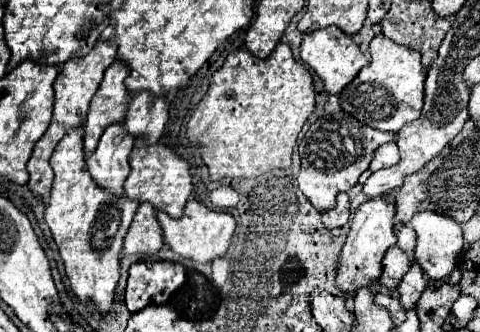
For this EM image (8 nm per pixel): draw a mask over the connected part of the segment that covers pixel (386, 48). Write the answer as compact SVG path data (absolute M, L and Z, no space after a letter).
M377 35L369 43L371 61L359 71L359 75L343 89L339 95L341 109L363 125L375 127L379 131L397 133L405 123L417 119L423 109L423 83L425 71L421 67L421 55L403 45Z

